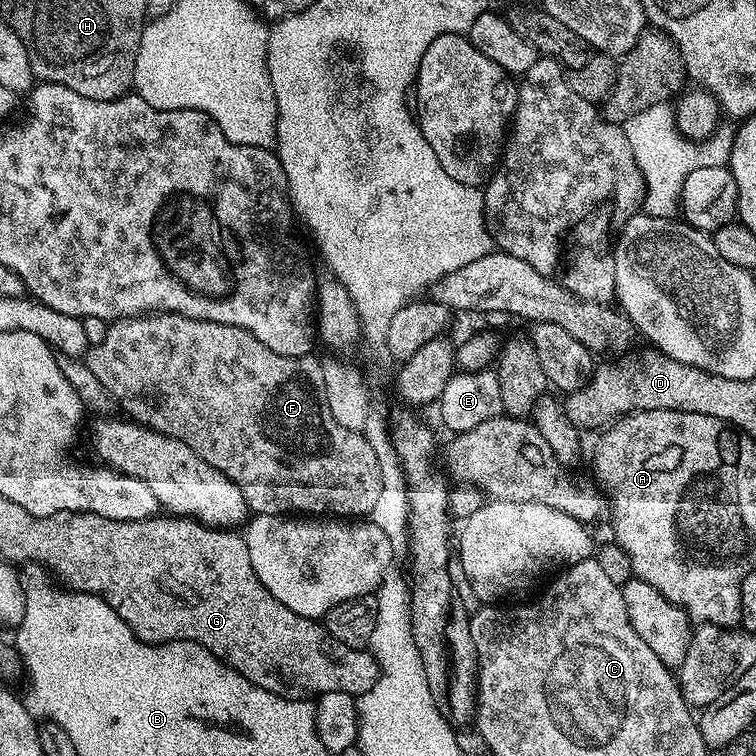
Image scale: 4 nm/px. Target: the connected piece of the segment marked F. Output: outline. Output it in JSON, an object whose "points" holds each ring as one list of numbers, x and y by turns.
{"points":[[162,312,159,314,145,314,143,316,125,316,119,320,111,321,106,330,106,338,102,342,91,345,86,353,86,363,93,371,94,377,102,384,113,401,118,405,125,417,131,418,137,424,143,424,146,428,153,428,156,432,161,432,167,436,178,438,198,454,214,470,226,474,226,478,233,481,237,488,243,490,242,496,256,514,266,516,281,515,280,503,300,504,304,496,300,493,300,488,309,488,312,493,308,496,309,513,316,514,319,508,325,508,325,513,335,514,340,518,368,518,381,507,380,495,384,492,384,476,380,473,380,460,376,457,376,452,372,449,372,444,367,440,367,435,351,432,338,422,330,414,330,406,324,397,324,378,326,369,315,360,315,355,307,356,283,356,274,354,258,338,254,338,246,330,226,326,218,322,206,322,205,320,191,320,189,316,179,316,176,312]]}

